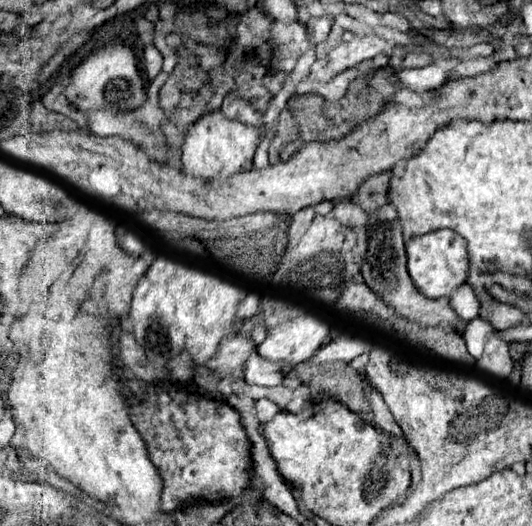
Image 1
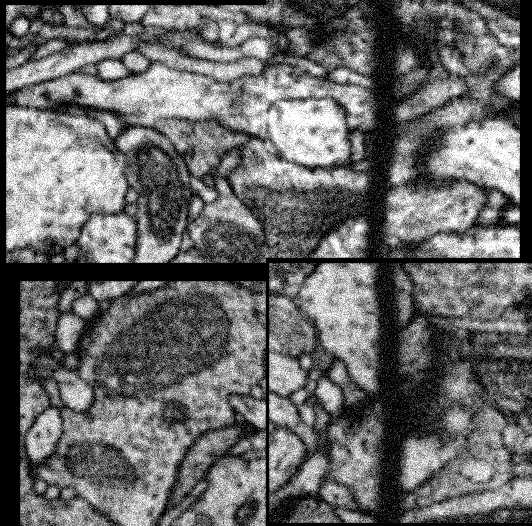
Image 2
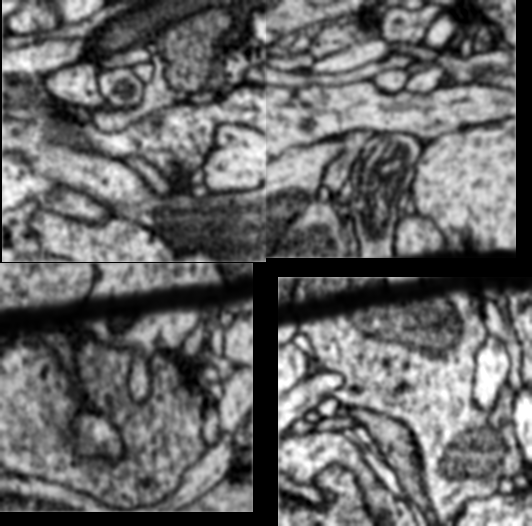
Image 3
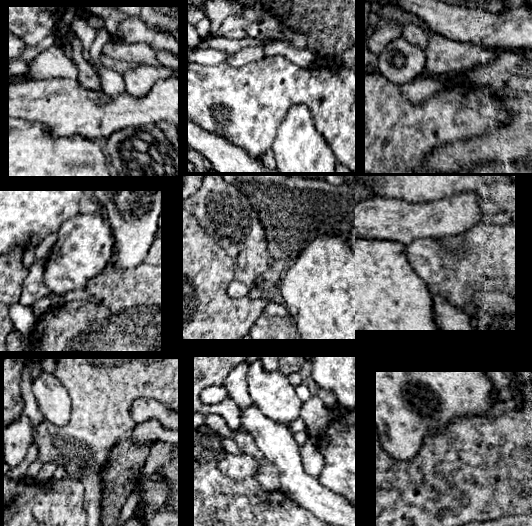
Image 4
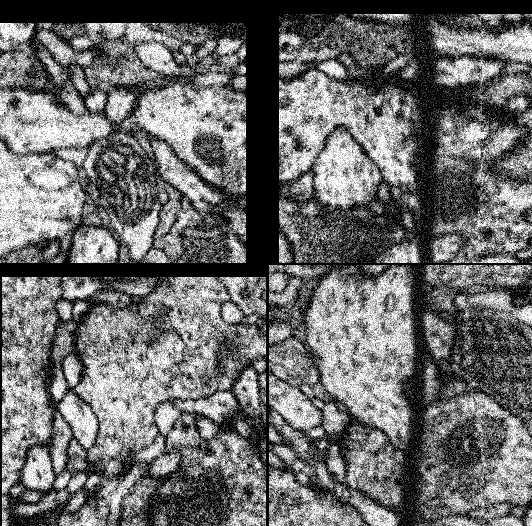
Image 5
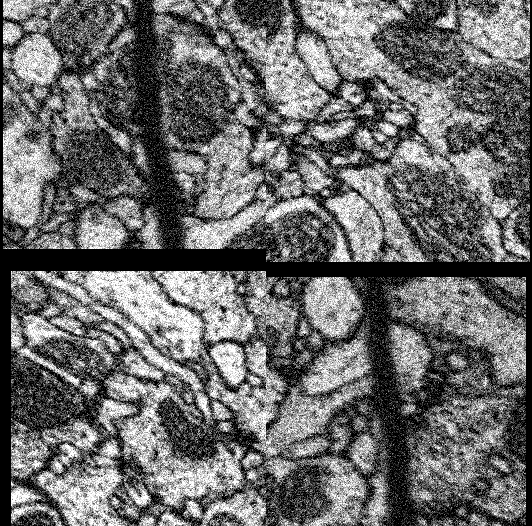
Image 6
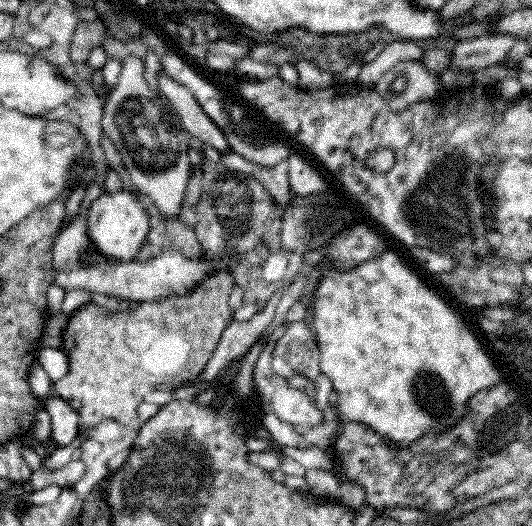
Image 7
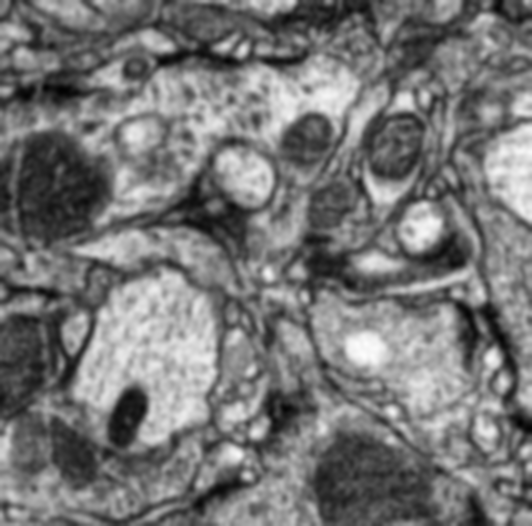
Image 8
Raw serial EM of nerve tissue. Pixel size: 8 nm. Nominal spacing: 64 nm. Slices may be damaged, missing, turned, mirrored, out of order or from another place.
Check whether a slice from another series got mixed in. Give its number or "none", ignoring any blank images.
6

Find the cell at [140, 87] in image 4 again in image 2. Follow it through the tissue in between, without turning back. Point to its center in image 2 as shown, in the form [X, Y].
[137, 65]

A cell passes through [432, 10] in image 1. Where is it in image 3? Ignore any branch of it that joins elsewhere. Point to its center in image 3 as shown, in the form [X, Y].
[437, 36]

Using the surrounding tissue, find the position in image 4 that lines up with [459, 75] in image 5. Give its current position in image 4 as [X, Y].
[462, 58]

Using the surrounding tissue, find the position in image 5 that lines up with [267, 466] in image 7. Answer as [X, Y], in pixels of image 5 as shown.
[290, 468]

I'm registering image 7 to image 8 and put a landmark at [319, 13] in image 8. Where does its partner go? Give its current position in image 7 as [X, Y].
[191, 16]

